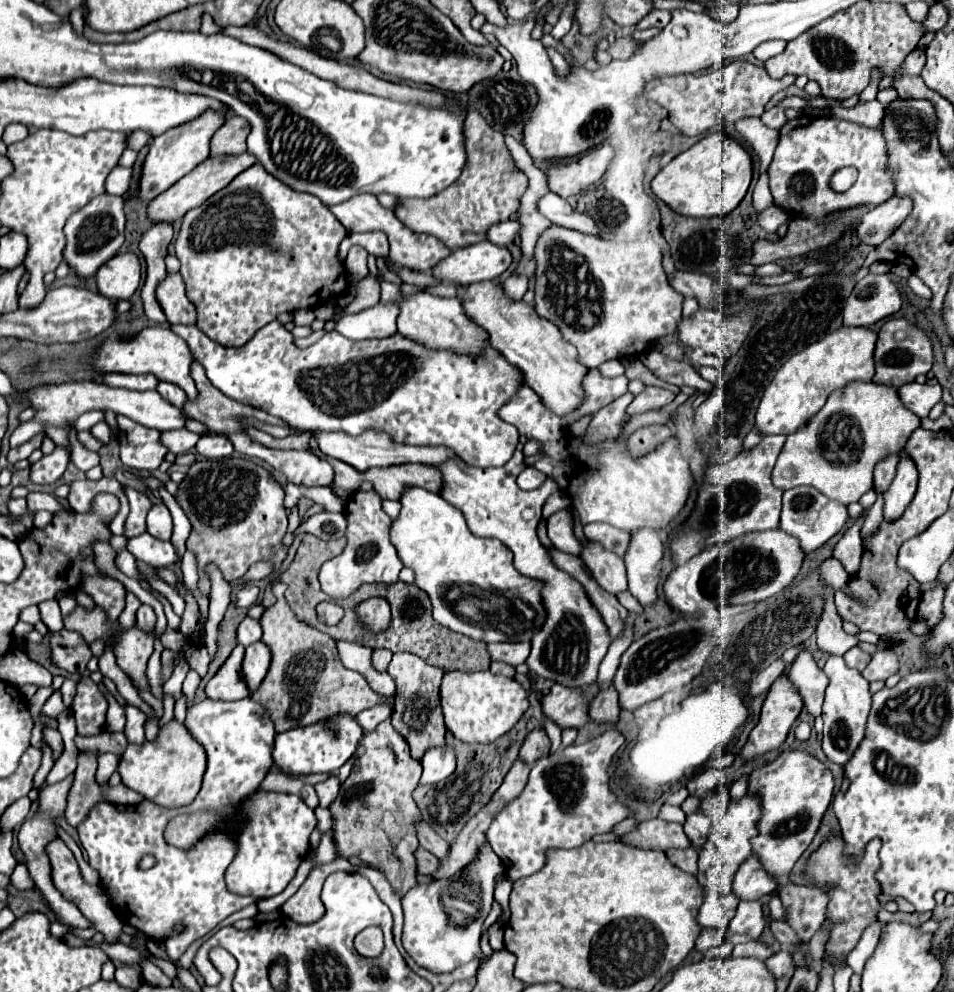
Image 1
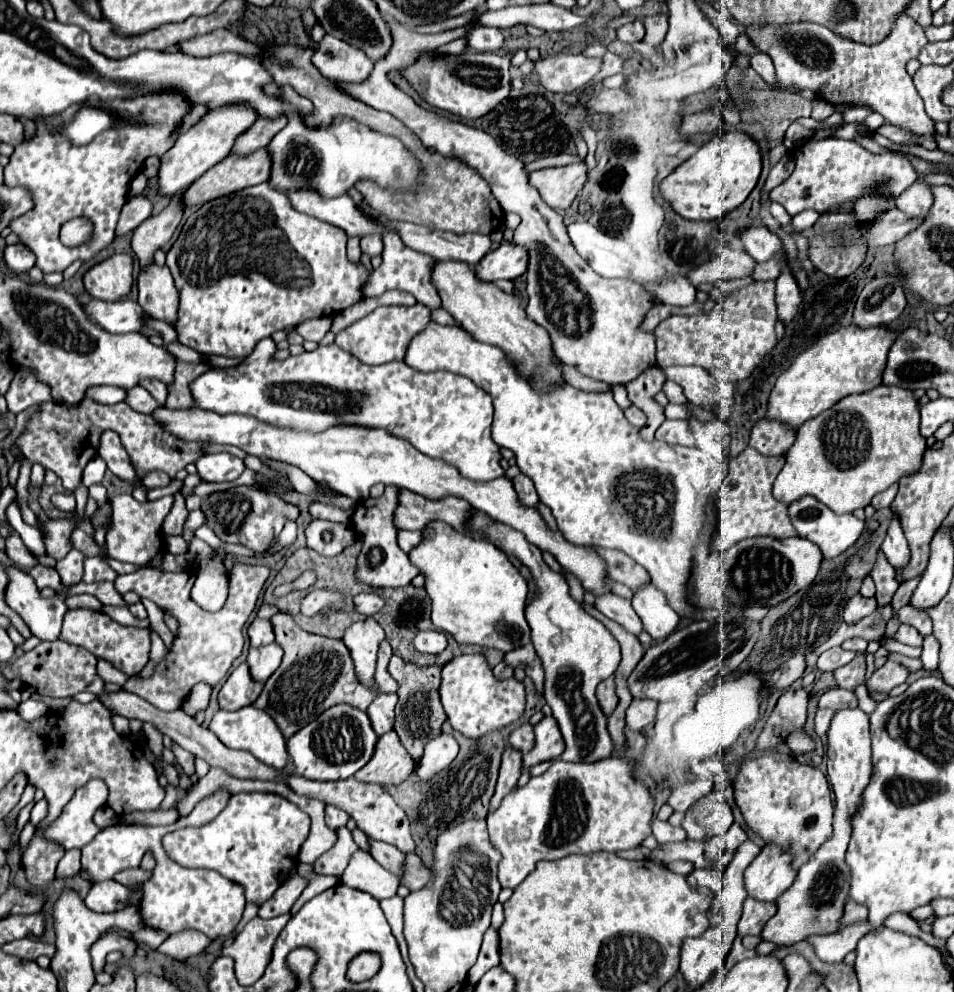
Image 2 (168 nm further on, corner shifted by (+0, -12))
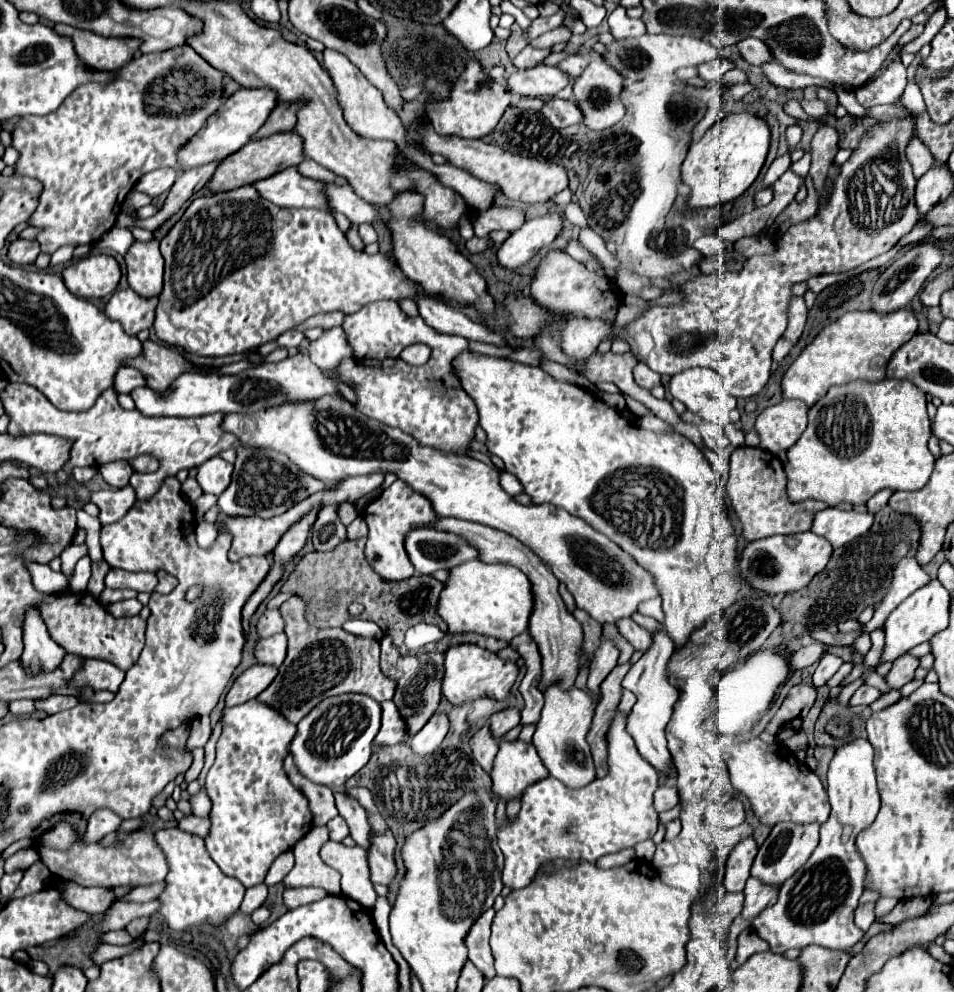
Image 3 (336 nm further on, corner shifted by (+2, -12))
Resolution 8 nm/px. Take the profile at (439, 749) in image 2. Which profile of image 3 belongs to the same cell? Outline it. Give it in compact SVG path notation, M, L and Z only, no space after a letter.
M435 714L423 728L421 732L411 740L411 748L419 756L433 754L435 750L441 748L445 736L449 732L449 720L445 714Z

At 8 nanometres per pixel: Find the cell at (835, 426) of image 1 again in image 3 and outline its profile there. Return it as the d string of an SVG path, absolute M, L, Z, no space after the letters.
M881 380L875 384L865 384L865 382L853 382L853 384L845 384L845 386L837 386L831 388L811 410L809 410L809 426L807 430L801 434L801 438L787 450L787 462L785 462L785 474L787 474L787 496L791 502L801 502L801 500L821 500L827 506L837 506L841 502L849 502L849 504L865 504L873 494L877 494L883 488L889 490L919 490L927 484L931 472L933 472L933 454L927 448L927 440L931 438L931 422L927 416L927 400L925 400L925 392L921 392L917 386L913 386L907 380Z

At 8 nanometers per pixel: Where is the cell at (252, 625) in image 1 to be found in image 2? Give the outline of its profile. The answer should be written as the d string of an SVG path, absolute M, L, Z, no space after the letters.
M255 618L251 622L251 626L249 626L249 638L251 638L251 646L253 648L259 648L259 646L275 642L275 632L273 632L271 620Z

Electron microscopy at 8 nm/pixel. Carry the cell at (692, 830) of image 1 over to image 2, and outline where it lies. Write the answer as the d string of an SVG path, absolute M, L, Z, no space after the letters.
M713 794L699 798L685 814L683 830L689 840L705 840L727 832L733 824L731 806L725 800L715 800Z

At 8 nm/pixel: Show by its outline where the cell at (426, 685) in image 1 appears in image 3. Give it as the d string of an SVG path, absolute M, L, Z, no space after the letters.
M383 636L381 640L381 670L385 676L397 682L397 690L393 696L393 702L407 726L407 738L405 742L411 742L411 738L423 728L423 724L429 722L429 716L437 712L439 700L441 700L441 680L443 680L443 654L417 654L417 656L401 656L397 648L393 646L389 636Z

